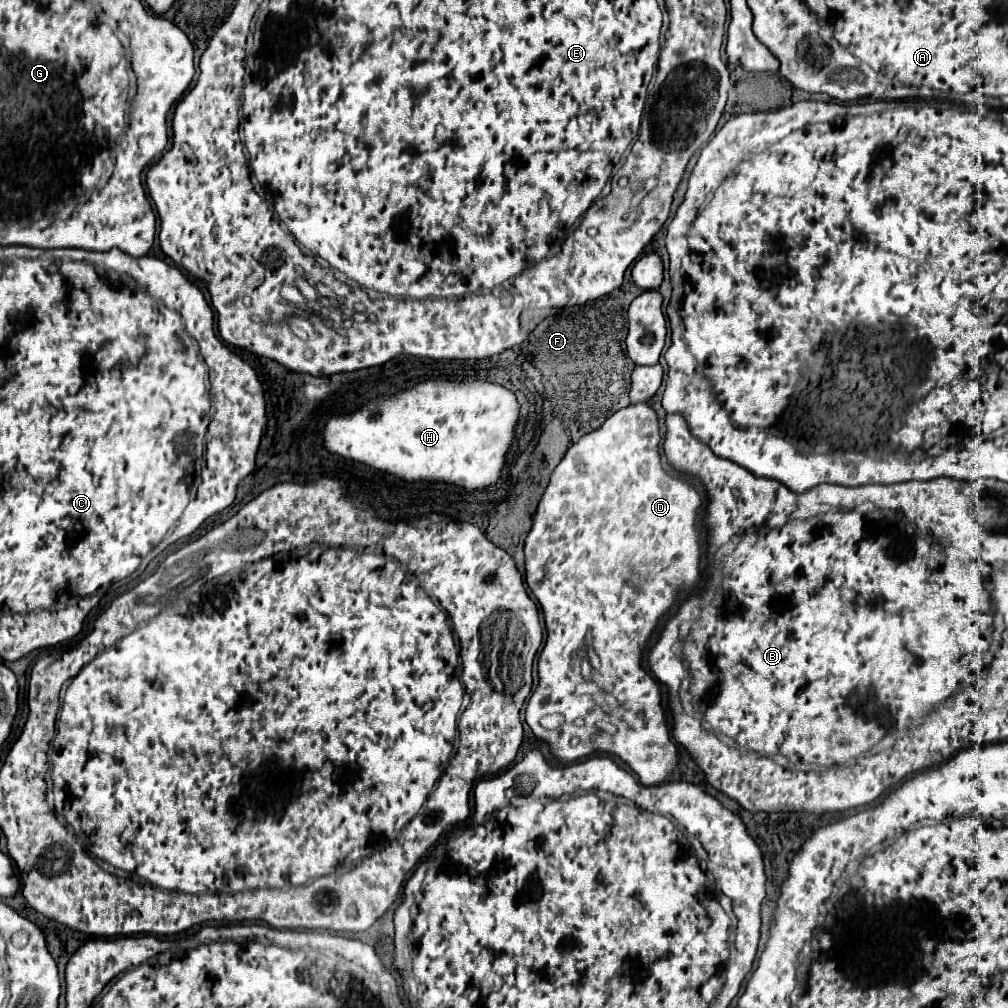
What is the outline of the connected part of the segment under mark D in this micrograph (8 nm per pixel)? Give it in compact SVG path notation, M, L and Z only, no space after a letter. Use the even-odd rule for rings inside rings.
M635 403L635 405L627 405L619 411L615 411L599 429L595 429L595 431L583 435L579 441L575 441L567 449L561 463L553 469L551 481L549 481L549 485L547 485L547 489L545 489L545 493L543 493L539 505L537 505L537 511L535 511L535 517L533 517L533 527L531 527L531 531L525 539L525 581L527 581L529 589L533 591L535 599L539 601L539 605L541 605L541 611L543 611L543 617L545 617L545 627L547 627L547 641L545 641L545 647L543 647L543 651L539 655L539 663L537 663L539 685L527 701L525 715L527 715L527 725L531 727L535 737L547 743L551 755L557 761L571 763L571 761L579 761L579 759L585 759L585 757L591 757L591 755L597 755L597 753L607 753L607 755L613 753L613 755L621 757L639 775L641 783L645 783L645 785L659 785L675 773L677 763L679 763L679 753L677 753L675 741L669 735L665 711L659 703L661 701L661 689L659 689L657 681L653 681L653 677L643 669L641 657L643 657L643 651L647 649L649 639L651 639L651 631L653 631L651 623L657 623L657 621L661 621L663 615L667 615L667 611L671 609L677 593L689 591L689 589L693 589L691 583L697 585L701 581L701 541L699 541L699 527L697 527L699 503L701 503L699 493L695 491L695 487L691 483L687 483L679 475L669 475L663 469L661 459L659 459L657 413L647 403ZM673 559L677 561L677 569L671 569ZM587 631L593 631L593 647L601 647L601 649L609 647L607 649L607 667L609 668L601 667L601 671L593 671L593 679L583 683L581 673L573 671L569 663L571 663L571 653L585 639Z

